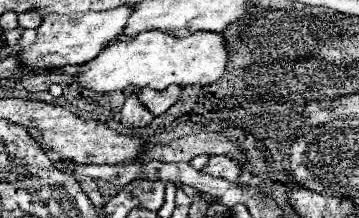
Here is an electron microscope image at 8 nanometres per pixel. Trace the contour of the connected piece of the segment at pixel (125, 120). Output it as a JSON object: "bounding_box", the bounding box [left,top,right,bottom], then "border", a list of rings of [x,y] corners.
{"bounding_box":[120,93,154,127],"border":[[[132,93],[122,109],[120,109],[120,115],[122,115],[122,125],[124,127],[142,127],[142,125],[148,125],[154,115],[148,113],[148,109],[144,109],[144,105],[140,105],[140,99],[138,99],[138,93]]]}

